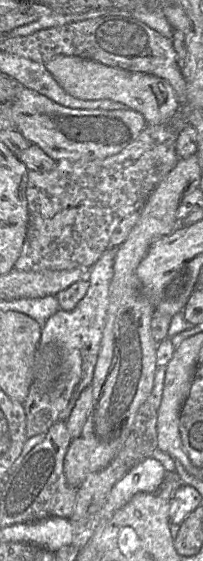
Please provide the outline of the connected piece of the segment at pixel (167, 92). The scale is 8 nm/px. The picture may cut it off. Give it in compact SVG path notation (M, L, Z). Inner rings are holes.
M58 55L45 64L58 84L71 96L81 100L109 99L124 103L141 113L147 125L158 125L175 114L180 103L170 83L152 74L131 72L78 56Z

